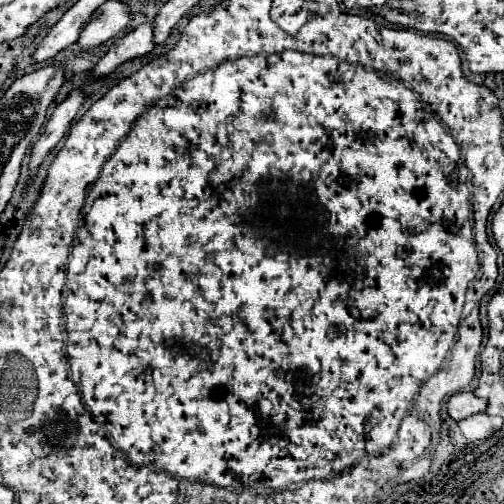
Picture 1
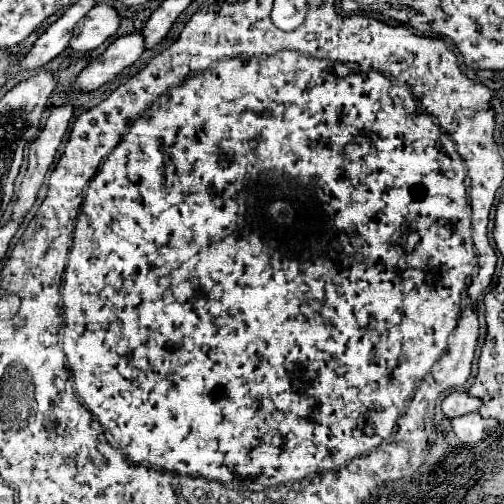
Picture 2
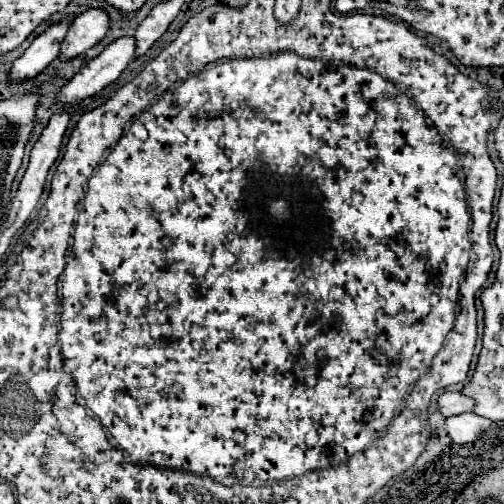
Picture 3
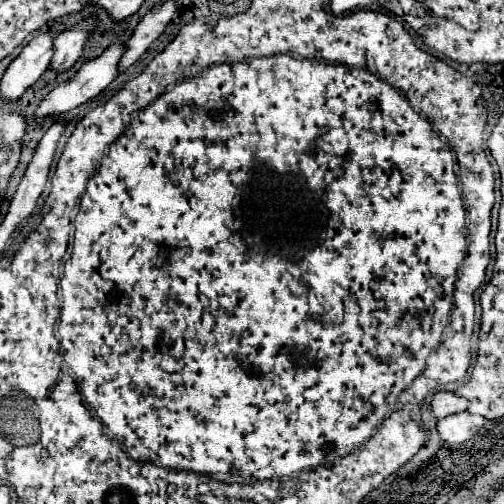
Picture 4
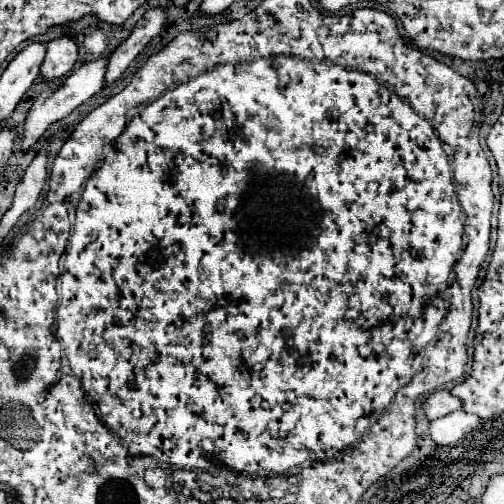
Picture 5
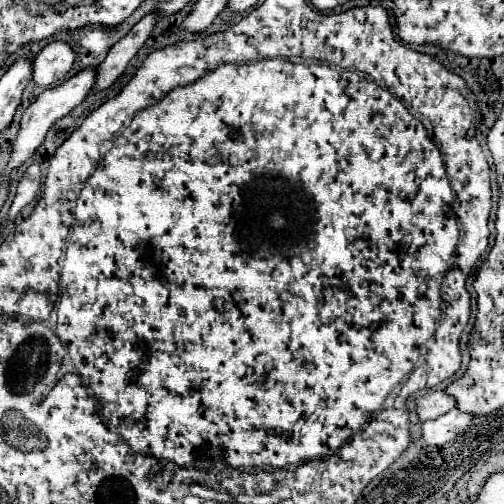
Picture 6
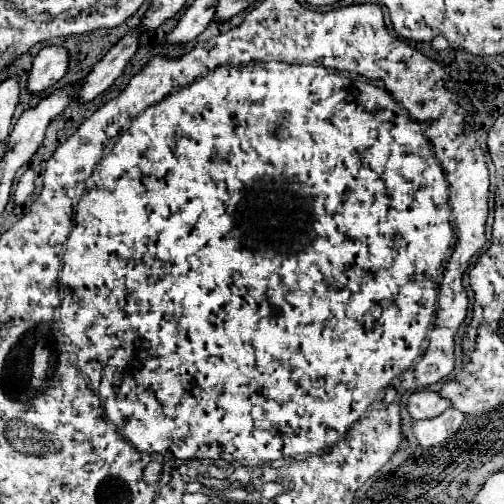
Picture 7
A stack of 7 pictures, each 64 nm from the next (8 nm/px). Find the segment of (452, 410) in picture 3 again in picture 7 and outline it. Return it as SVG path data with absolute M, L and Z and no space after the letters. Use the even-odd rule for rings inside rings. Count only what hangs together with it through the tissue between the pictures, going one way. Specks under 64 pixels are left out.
M420 390L408 398L408 410L414 420L436 418L450 406L452 404L448 404L448 400L444 400L436 390Z

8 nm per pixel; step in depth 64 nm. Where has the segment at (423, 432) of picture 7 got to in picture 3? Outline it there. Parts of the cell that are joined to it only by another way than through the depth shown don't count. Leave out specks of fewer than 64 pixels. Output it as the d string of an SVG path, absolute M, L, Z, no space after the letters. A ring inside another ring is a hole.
M466 412L462 416L452 416L446 420L448 436L458 444L474 442L490 426L492 426L490 420L486 420L474 412Z

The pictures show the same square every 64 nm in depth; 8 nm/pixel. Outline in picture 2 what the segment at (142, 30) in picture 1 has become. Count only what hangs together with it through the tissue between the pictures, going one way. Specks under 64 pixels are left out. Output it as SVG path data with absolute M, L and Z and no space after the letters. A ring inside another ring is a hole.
M132 32L128 36L116 38L102 56L92 60L76 78L76 88L80 90L96 90L104 82L112 80L120 70L136 62L146 52L144 36L140 32Z

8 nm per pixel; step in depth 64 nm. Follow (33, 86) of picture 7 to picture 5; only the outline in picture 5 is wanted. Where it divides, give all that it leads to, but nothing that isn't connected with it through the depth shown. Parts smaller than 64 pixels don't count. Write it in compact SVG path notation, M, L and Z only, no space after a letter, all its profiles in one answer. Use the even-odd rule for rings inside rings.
M62 36L48 42L48 52L42 64L42 76L46 80L66 76L74 68L76 58L78 58L78 42L74 38Z

